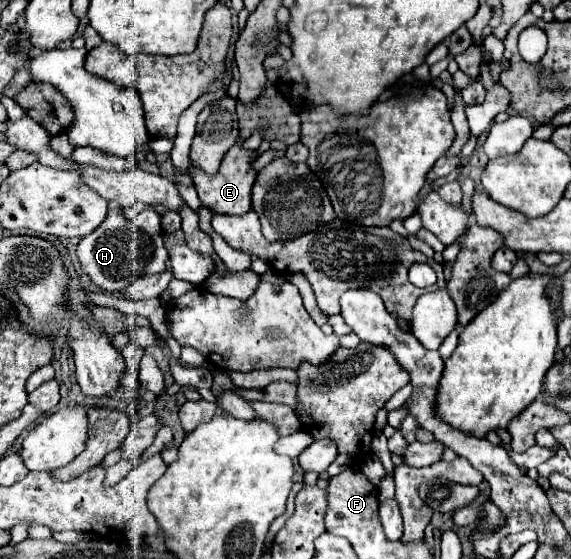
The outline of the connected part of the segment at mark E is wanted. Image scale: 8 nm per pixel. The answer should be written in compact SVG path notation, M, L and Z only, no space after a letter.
M234 145L224 155L218 173L212 177L208 177L198 165L190 165L190 177L194 181L194 187L198 191L202 205L214 213L226 213L226 215L244 215L246 211L250 211L250 193L258 177L258 173L252 169L252 163L256 157L258 157L258 151L250 151L250 149L244 149L242 145Z

